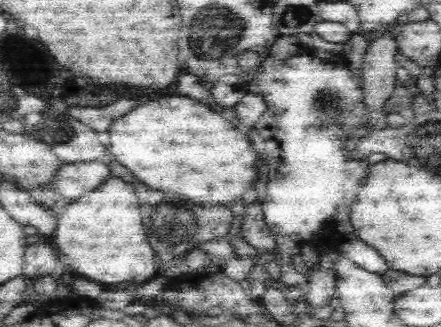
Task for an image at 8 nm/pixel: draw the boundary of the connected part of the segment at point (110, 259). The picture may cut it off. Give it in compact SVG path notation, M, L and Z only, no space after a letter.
M109 175L93 190L74 199L63 211L61 218L57 219L57 226L50 239L58 249L61 263L64 263L72 274L96 283L110 285L134 281L135 284L143 285L160 273L153 249L143 234L142 216L135 192L117 175Z

